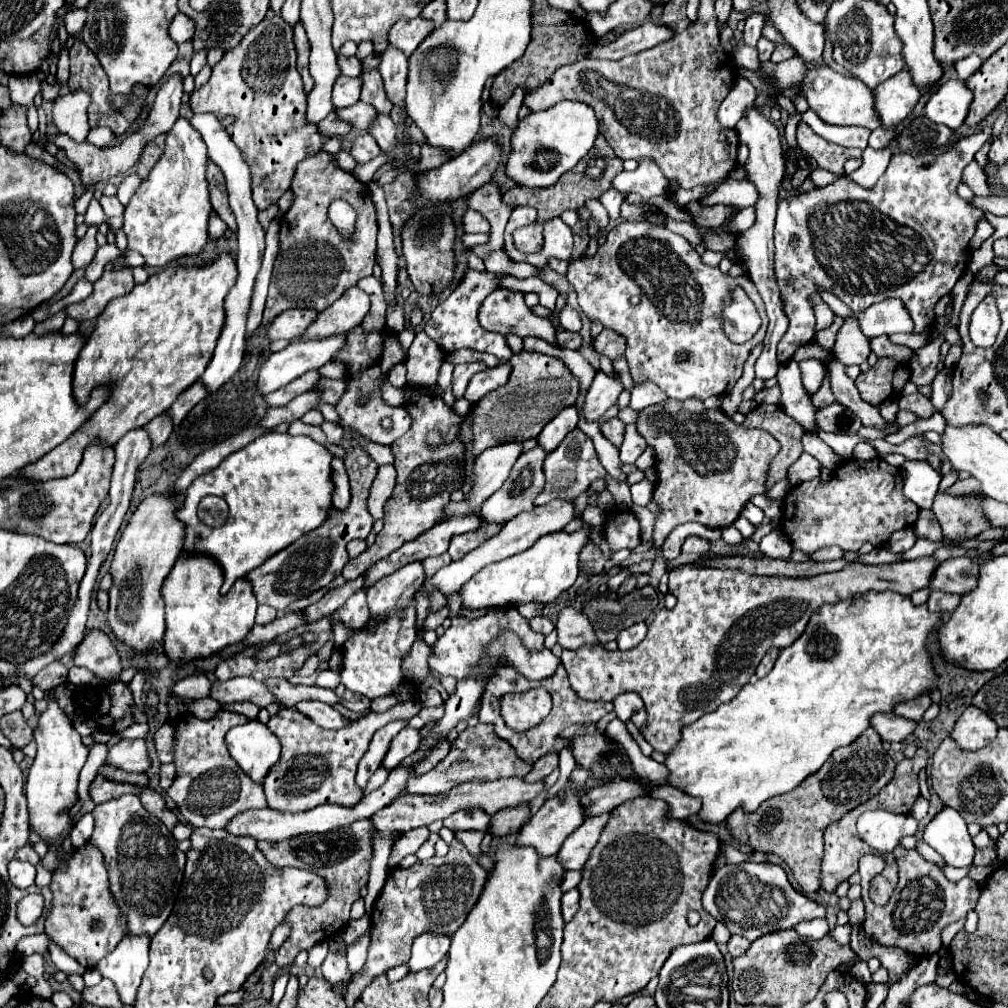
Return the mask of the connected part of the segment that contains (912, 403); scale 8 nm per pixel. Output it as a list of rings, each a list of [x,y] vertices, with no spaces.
[[[914,393],[914,395],[904,395],[898,401],[900,409],[908,409],[912,413],[916,413],[920,419],[928,419],[934,413],[934,407],[930,403],[930,399],[926,399],[922,393]]]

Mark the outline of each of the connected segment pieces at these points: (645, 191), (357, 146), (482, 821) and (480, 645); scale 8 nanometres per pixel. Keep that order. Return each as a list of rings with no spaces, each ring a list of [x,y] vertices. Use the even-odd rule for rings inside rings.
[[[650,159],[640,161],[634,171],[618,173],[614,177],[614,187],[622,193],[640,193],[644,201],[648,201],[654,195],[668,197],[666,195],[668,179],[662,175],[660,167]]]
[[[364,133],[364,135],[360,135],[360,137],[356,137],[356,139],[352,141],[350,155],[352,155],[358,163],[366,163],[366,161],[378,157],[380,153],[382,153],[382,149],[378,147],[378,143],[374,143],[372,135],[368,135],[368,133]]]
[[[458,811],[444,821],[452,833],[456,831],[486,831],[490,823],[490,815],[482,815],[482,811]]]
[[[456,593],[450,595],[448,607],[450,607],[452,625],[444,631],[442,637],[436,639],[436,643],[432,645],[432,655],[428,659],[430,671],[434,671],[438,675],[452,675],[456,679],[462,679],[462,675],[466,675],[466,671],[470,671],[470,667],[474,667],[474,663],[482,663],[482,651],[486,651],[486,643],[490,643],[490,639],[494,639],[494,635],[498,635],[498,631],[504,631],[506,627],[510,627],[512,631],[516,631],[520,635],[520,639],[524,641],[526,647],[536,649],[536,651],[544,649],[544,635],[532,631],[528,619],[524,619],[518,611],[496,609],[496,611],[490,611],[488,615],[478,617],[478,619],[458,617],[456,611],[462,609],[462,605],[460,605],[460,599],[458,599]]]

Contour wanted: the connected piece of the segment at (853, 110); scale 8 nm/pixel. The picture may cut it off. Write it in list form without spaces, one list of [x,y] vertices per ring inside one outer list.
[[[824,65],[824,67],[812,69],[804,77],[800,89],[806,93],[810,109],[814,109],[820,115],[820,119],[830,125],[860,125],[870,131],[880,125],[880,115],[874,107],[872,89],[854,77],[846,77]]]

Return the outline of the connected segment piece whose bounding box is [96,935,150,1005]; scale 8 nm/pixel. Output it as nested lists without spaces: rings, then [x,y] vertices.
[[[126,935],[118,947],[96,965],[102,977],[114,981],[120,1001],[126,1005],[134,1005],[136,1001],[140,979],[148,967],[148,945],[150,941],[144,935]]]

